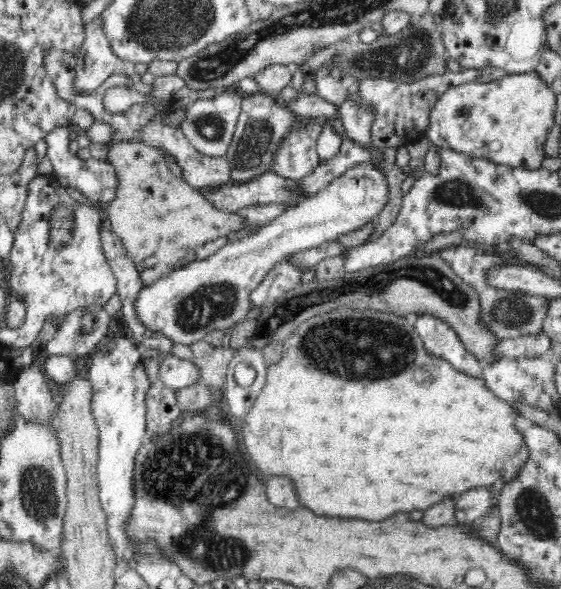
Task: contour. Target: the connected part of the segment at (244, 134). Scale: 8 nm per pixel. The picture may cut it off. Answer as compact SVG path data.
M263 92L243 95L237 130L225 156L228 165L233 168L235 182L247 181L269 171L280 141L289 128L295 125L297 125L295 116L278 97Z

